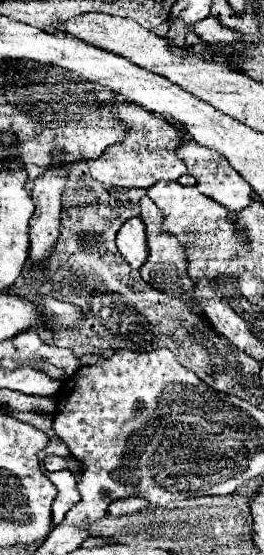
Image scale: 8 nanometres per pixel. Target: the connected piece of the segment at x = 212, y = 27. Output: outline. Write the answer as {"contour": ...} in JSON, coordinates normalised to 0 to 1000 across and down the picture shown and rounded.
{"contour":[[[784,29],[754,43],[731,43],[731,54],[784,79],[822,79],[822,76],[883,79],[883,76],[905,76],[905,72],[928,68],[928,61],[913,61],[905,54],[883,54],[883,50],[845,47],[830,40],[830,32],[814,32],[814,29]]]}

